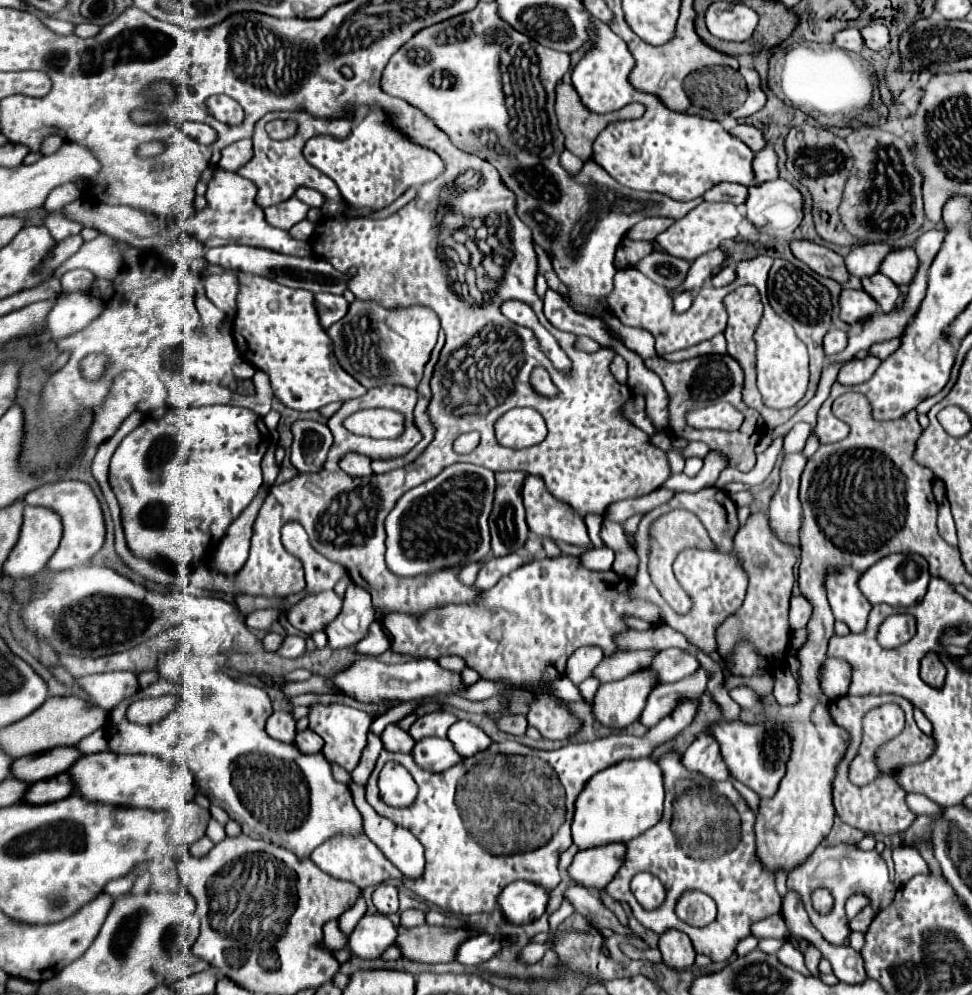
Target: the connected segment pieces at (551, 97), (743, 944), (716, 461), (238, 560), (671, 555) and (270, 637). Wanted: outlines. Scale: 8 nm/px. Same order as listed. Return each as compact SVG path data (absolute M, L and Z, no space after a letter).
M536 45L535 52L539 61L539 79L547 95L546 113L551 131L559 129L557 126L557 117L554 110L555 105L555 86L558 81L564 77L564 73L570 69L570 55L552 51L548 47Z
M750 935L750 937L746 937L746 939L742 939L742 941L738 943L738 947L736 947L736 953L738 953L738 955L746 955L746 953L754 951L754 949L758 947L758 943L760 943L760 939Z
M710 451L704 457L704 467L696 477L686 477L684 473L672 475L662 487L667 489L676 489L676 491L696 492L706 487L712 487L718 479L718 475L730 465L730 459L724 453Z
M262 485L254 501L240 513L238 519L232 521L228 527L226 537L220 541L214 559L210 561L210 569L216 573L222 573L226 577L236 575L242 571L246 559L248 559L248 549L250 549L250 537L252 537L252 523L268 495L268 485Z
M670 511L666 515L662 515L656 523L654 523L654 529L650 533L650 541L652 541L652 551L650 551L650 575L652 575L652 581L654 585L658 587L658 591L662 593L662 597L668 601L668 605L672 605L672 609L676 613L690 613L692 609L692 601L688 597L688 593L680 587L674 571L672 571L672 563L674 559L678 557L680 551L684 549L714 549L714 543L712 539L708 537L704 525L692 515L692 513L686 513L686 511Z
M270 631L270 633L266 633L266 637L264 637L264 645L266 645L266 651L270 651L270 653L276 653L280 647L282 647L282 641L284 641L284 637L280 637L278 633L274 633L274 631Z

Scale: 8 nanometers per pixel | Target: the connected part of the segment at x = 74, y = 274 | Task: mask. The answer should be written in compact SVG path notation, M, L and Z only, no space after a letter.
M72 269L62 279L62 291L82 291L90 289L94 275L88 269Z

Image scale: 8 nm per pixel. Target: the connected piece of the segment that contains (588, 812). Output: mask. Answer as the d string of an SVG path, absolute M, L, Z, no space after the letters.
M646 757L636 761L620 761L610 769L596 773L576 799L572 821L572 839L578 849L590 849L606 843L628 843L640 833L654 827L664 811L664 783L660 765Z

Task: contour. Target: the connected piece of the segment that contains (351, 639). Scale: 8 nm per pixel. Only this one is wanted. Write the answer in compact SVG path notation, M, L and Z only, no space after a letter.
M350 585L346 589L344 607L334 625L328 625L324 633L328 635L328 647L344 649L356 645L366 637L370 623L374 621L374 607L370 601L370 593L358 585Z

